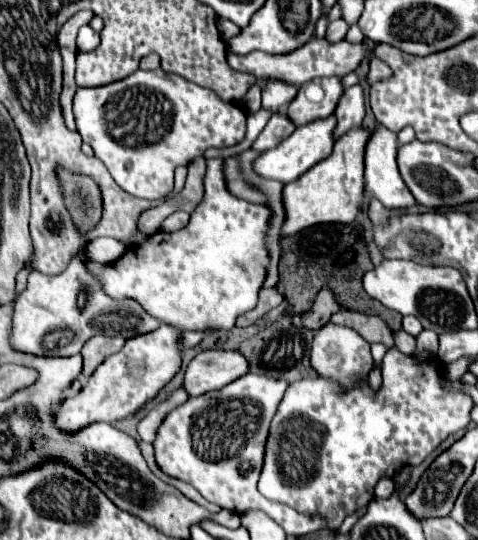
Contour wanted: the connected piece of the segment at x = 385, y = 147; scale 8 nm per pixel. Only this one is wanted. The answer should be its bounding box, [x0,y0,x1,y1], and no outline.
[365,122,415,208]

